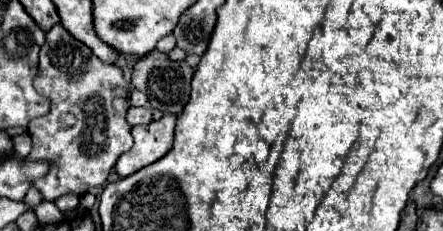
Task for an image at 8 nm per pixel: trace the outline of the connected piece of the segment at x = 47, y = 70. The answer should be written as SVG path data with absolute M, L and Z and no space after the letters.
M54 24L46 32L46 42L40 50L34 88L50 98L50 112L28 124L32 152L22 162L48 162L50 166L46 176L38 178L34 186L50 202L64 194L84 196L90 188L102 186L118 156L128 152L134 142L130 124L126 122L130 102L128 82L122 78L122 70L102 64L62 24Z

